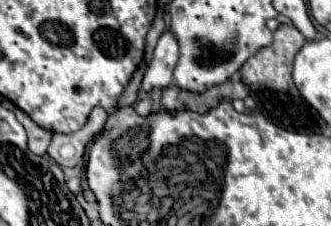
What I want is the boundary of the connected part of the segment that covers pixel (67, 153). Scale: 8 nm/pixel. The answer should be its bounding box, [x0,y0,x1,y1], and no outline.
[48,107,108,167]

